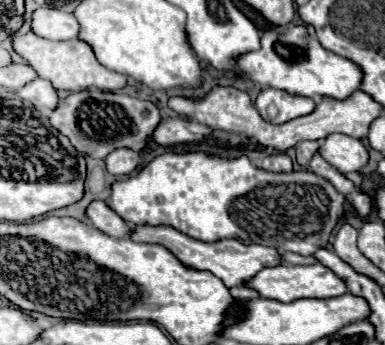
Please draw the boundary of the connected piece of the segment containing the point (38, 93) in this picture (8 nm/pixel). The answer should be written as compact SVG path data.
M40 77L20 89L20 99L32 103L42 113L54 111L58 107L58 101L60 101L52 83L48 83L46 79L40 79Z

